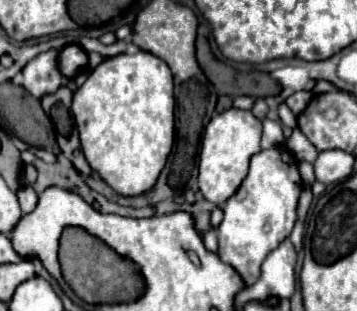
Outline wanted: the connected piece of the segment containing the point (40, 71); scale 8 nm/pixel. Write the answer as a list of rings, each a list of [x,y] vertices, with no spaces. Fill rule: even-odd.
[[[48,50],[48,52],[38,54],[34,60],[30,60],[24,66],[22,86],[34,98],[42,98],[44,94],[52,94],[64,84],[64,76],[58,70],[56,56],[58,56],[58,50]]]

